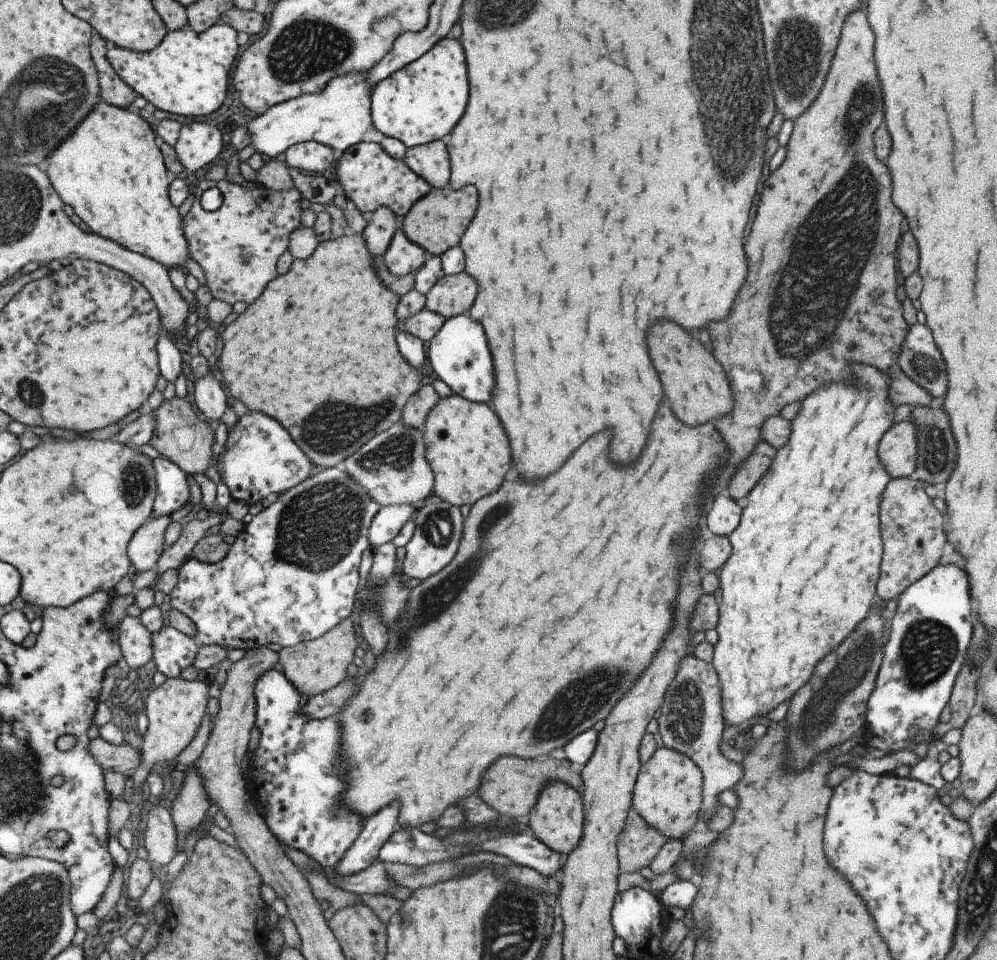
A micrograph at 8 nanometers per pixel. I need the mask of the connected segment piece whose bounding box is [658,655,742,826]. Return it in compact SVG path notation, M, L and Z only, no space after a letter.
M695 655L682 658L676 678L668 686L660 706L658 725L665 748L690 756L702 772L702 806L698 812L698 824L702 826L706 825L706 820L710 820L714 814L720 812L720 807L723 805L719 802L719 794L734 788L734 784L740 780L742 774L738 762L725 758L719 748L725 729L721 707L720 680L713 664L699 660Z

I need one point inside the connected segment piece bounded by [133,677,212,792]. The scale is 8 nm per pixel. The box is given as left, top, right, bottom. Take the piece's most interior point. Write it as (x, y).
(175, 709)

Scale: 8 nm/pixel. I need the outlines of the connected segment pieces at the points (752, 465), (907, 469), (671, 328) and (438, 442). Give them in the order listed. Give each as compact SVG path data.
M765 441L758 442L754 452L740 464L736 476L730 480L728 484L730 497L738 502L745 501L754 486L760 482L760 478L766 474L770 464L774 462L776 454L777 449L772 444Z
M904 420L880 438L880 460L890 472L891 479L913 477L918 456L918 428L912 420Z
M656 322L646 332L646 346L652 358L654 368L662 380L662 388L666 398L672 402L674 414L688 426L698 426L702 422L714 420L716 416L724 416L732 410L732 392L726 382L722 366L708 354L708 350L692 338L684 328L676 322Z
M452 394L438 400L423 427L424 458L434 474L434 494L443 502L458 508L474 504L502 486L504 476L512 468L510 442L498 416L488 406L472 404Z

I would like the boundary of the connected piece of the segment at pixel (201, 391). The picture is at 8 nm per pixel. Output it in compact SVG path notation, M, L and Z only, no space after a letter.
M208 372L204 378L195 380L195 386L194 400L200 412L212 421L219 421L228 404L228 396L222 390L220 382Z

